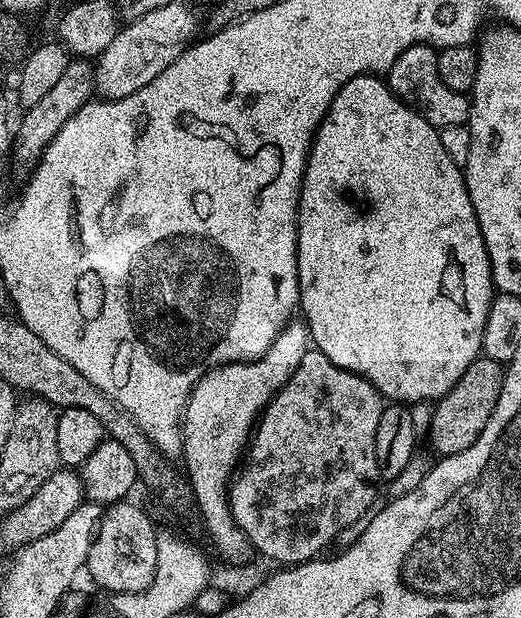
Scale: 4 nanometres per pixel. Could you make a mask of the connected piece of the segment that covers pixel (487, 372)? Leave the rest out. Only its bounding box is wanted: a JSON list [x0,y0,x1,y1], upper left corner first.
[427,356,505,458]

